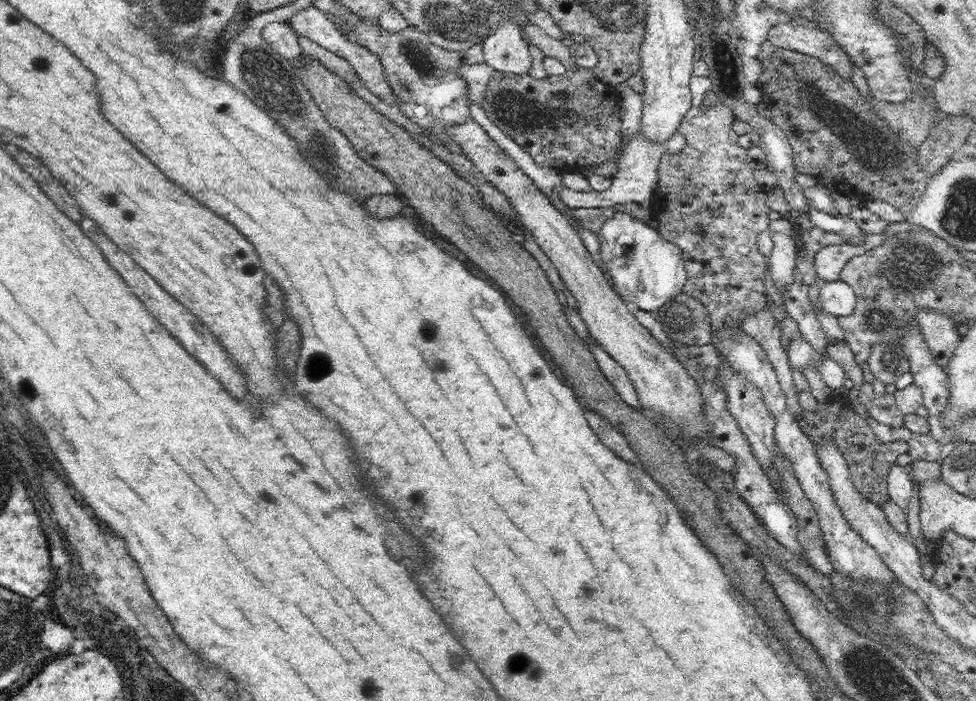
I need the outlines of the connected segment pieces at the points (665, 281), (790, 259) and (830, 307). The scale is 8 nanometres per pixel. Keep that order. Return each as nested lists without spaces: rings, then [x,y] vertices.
[[[616,211],[614,216],[602,225],[597,236],[599,237],[599,252],[604,264],[604,271],[610,274],[615,291],[618,291],[628,305],[655,315],[668,300],[683,293],[687,272],[682,251],[676,244],[664,241],[658,230],[626,212]]]
[[[768,232],[774,246],[768,257],[769,272],[777,289],[786,289],[794,282],[798,244],[782,232]]]
[[[838,279],[820,285],[819,303],[826,313],[836,317],[848,316],[856,308],[857,297],[848,283]]]

